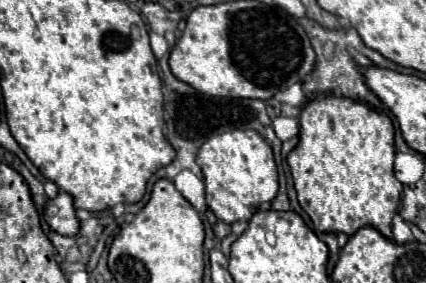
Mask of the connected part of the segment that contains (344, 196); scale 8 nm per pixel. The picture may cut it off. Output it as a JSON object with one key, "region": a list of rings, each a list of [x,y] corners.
{"region":[[[324,94],[314,96],[300,112],[300,134],[296,148],[288,154],[288,166],[292,170],[294,188],[298,192],[300,206],[308,212],[314,226],[322,232],[344,232],[352,236],[362,226],[372,226],[386,238],[392,238],[392,216],[400,204],[402,184],[394,178],[394,124],[392,120],[364,102],[350,100],[346,96]]]}

